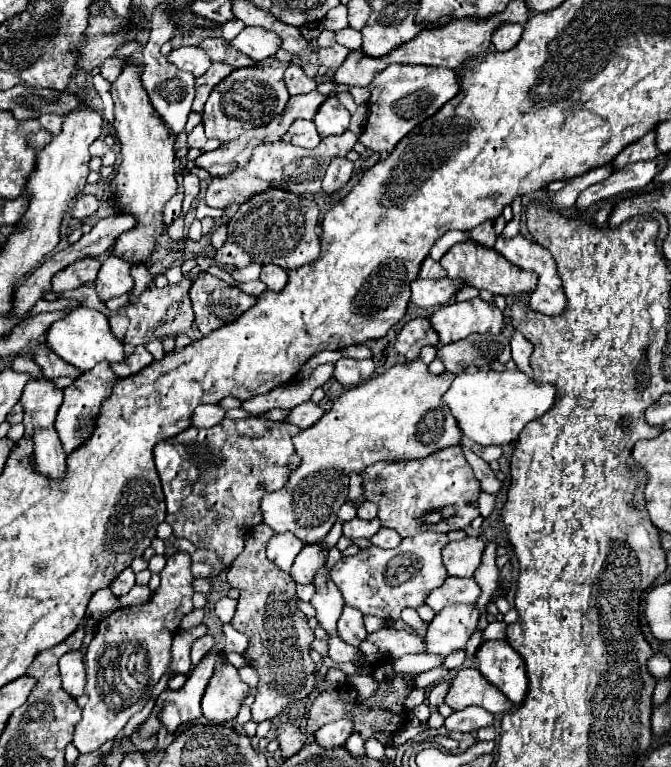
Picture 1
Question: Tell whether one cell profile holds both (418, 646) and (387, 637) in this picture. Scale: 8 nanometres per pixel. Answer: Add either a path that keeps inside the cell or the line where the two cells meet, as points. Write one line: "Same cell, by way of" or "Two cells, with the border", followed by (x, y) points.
Same cell, by way of (402, 638)

